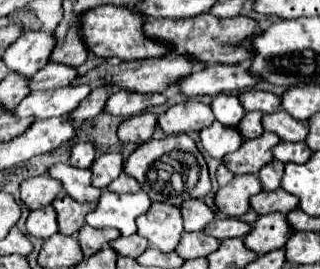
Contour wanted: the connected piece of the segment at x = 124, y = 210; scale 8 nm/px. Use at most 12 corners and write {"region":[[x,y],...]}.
{"region":[[104,189],[86,223],[136,233],[134,219],[146,213],[142,189],[116,195]]}

